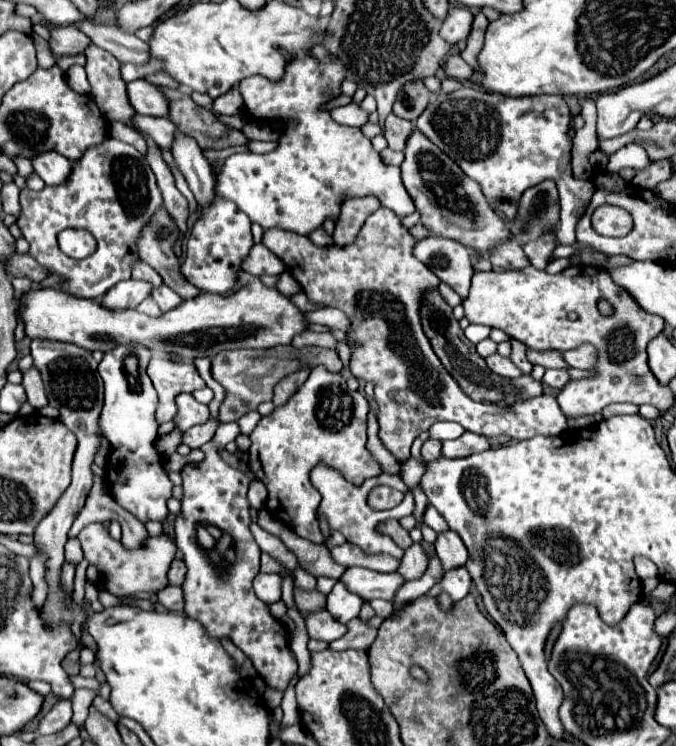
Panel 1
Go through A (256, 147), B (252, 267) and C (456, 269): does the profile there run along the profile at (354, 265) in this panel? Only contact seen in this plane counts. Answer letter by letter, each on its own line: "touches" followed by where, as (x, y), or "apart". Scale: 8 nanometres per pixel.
A: apart
B: touches (274, 254)
C: touches (423, 263)

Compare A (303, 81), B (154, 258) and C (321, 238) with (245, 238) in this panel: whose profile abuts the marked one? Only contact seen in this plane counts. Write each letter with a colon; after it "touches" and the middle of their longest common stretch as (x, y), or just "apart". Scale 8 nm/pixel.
A: touches (233, 202)
B: touches (188, 280)
C: apart

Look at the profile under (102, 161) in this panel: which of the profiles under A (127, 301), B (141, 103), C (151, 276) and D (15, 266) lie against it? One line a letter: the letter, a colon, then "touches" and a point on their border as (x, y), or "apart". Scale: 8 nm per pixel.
A: touches (113, 287)
B: apart
C: touches (133, 267)
D: touches (37, 263)

